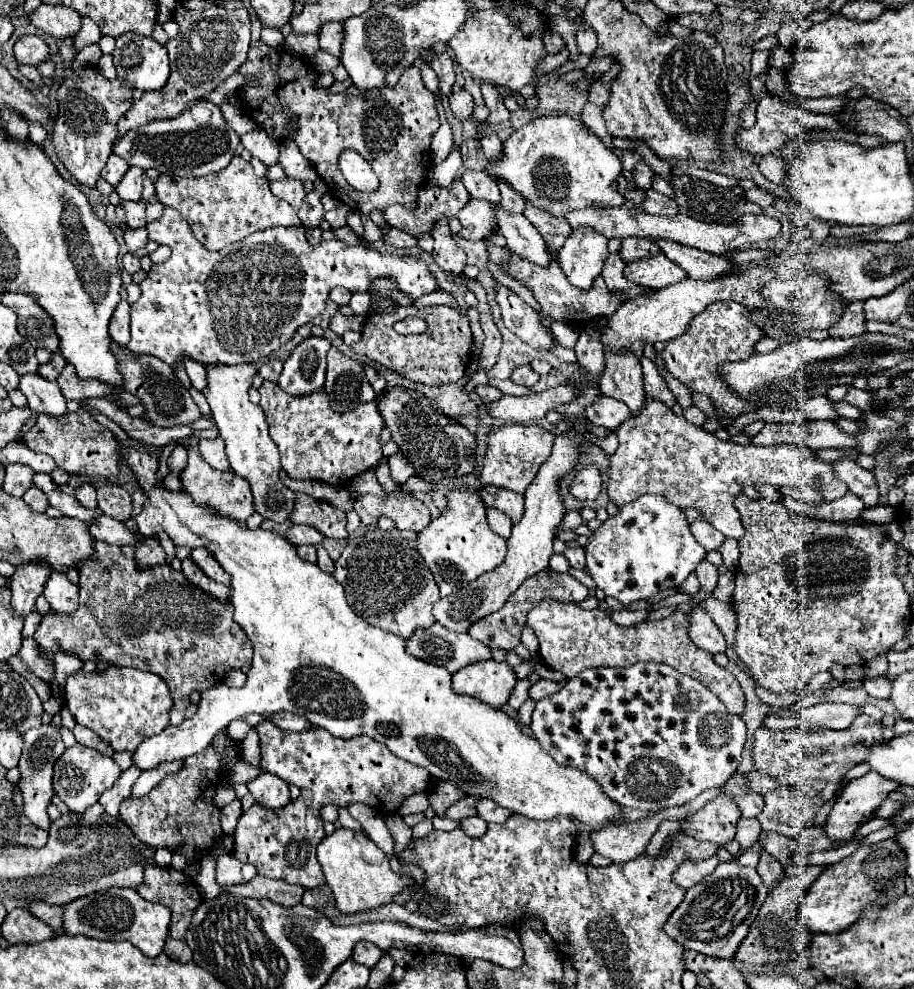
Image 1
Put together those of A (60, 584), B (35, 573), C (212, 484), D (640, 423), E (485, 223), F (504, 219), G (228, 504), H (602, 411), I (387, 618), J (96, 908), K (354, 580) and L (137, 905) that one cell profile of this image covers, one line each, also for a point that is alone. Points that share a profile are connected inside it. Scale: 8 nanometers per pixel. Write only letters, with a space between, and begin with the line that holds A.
A
B
C G
D
E
F
H
I K
J L

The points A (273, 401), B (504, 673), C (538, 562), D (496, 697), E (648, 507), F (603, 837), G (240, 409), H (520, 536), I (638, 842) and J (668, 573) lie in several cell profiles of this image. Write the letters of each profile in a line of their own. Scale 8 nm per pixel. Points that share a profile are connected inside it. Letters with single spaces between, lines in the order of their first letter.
A
B D
C H
E J
F I
G

